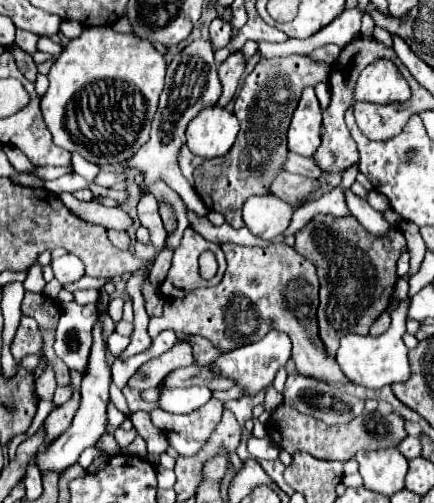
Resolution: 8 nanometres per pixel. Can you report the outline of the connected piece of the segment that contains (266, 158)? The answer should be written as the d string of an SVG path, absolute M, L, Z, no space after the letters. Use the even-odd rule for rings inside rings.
M290 54L290 56L278 56L278 58L260 58L260 62L256 64L256 68L246 76L244 86L236 98L236 118L240 122L240 132L238 138L234 142L234 146L230 148L230 152L226 156L220 158L212 158L212 160L204 160L202 166L198 166L194 170L194 188L198 192L198 196L202 198L202 202L206 204L208 210L220 212L224 214L226 222L232 224L234 228L242 228L242 204L246 202L246 198L250 196L260 196L268 192L270 182L276 178L276 174L282 170L282 158L286 158L286 130L288 124L292 120L292 112L296 110L298 102L300 102L300 94L306 86L316 86L320 82L326 82L330 72L330 64L326 62L318 62L312 60L308 54Z

